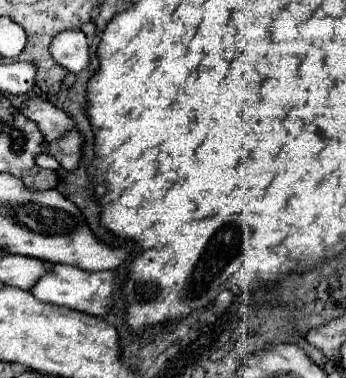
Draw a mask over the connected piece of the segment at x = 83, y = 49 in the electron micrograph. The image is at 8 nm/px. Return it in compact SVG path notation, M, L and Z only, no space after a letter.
M82 30L60 32L50 42L50 54L60 66L64 66L72 74L78 74L80 70L86 70L88 62L90 62L86 36L84 36Z

